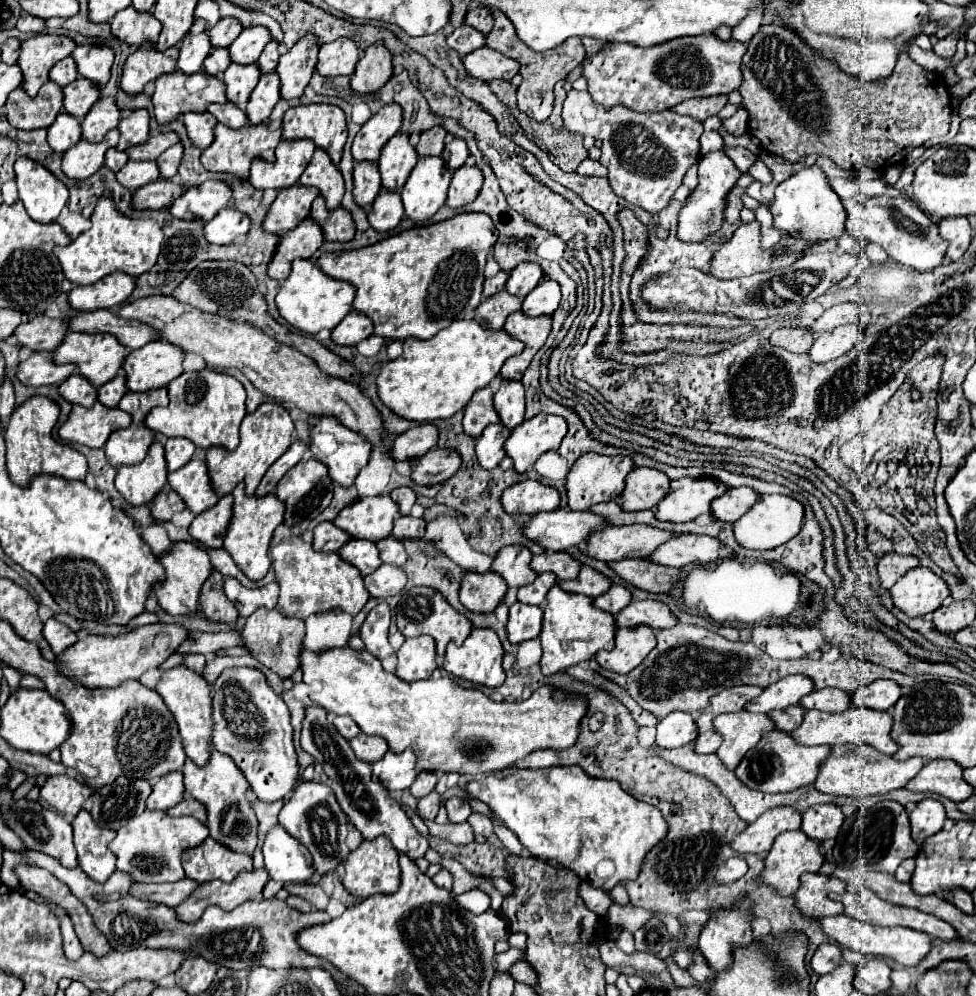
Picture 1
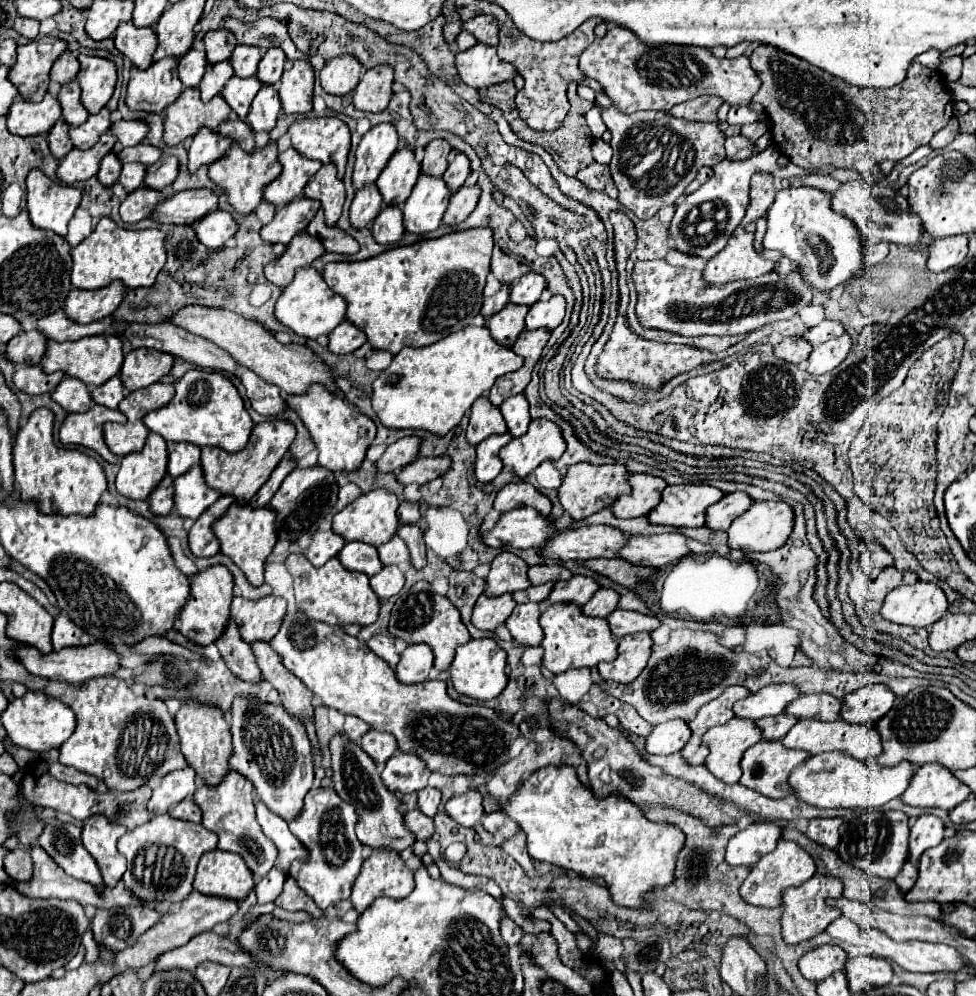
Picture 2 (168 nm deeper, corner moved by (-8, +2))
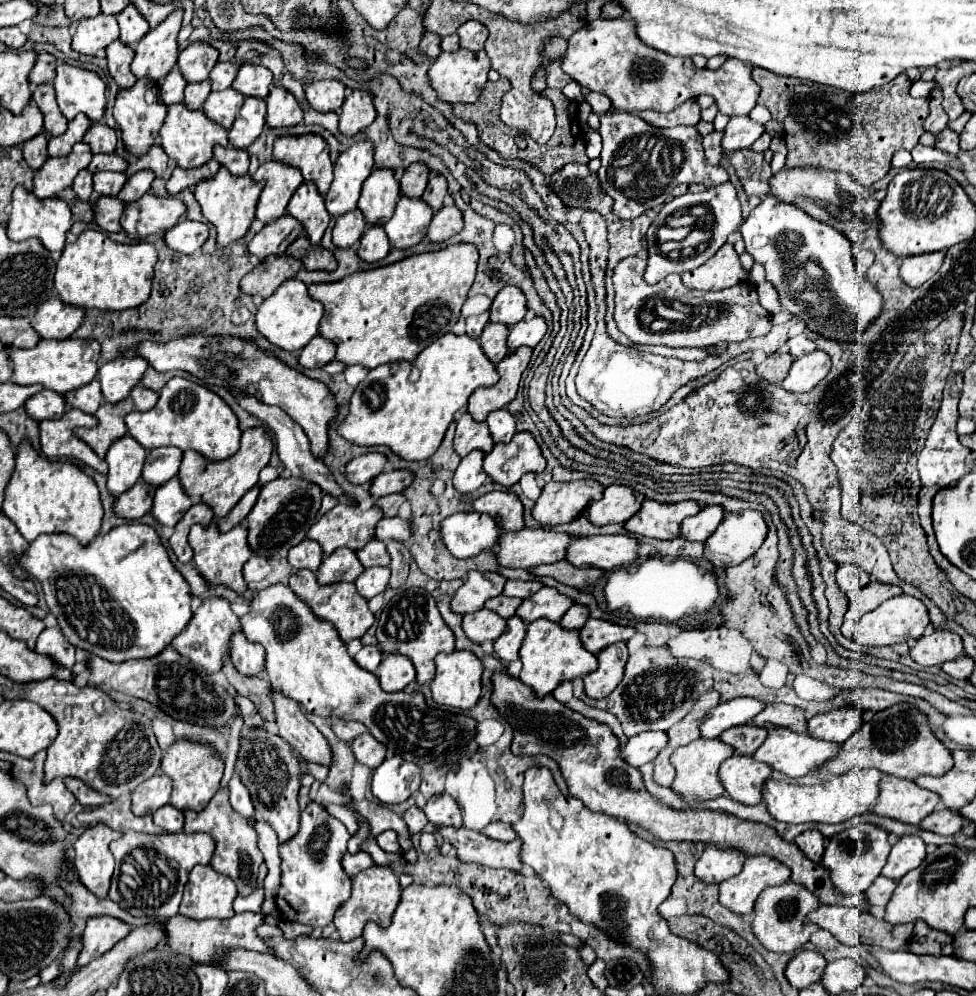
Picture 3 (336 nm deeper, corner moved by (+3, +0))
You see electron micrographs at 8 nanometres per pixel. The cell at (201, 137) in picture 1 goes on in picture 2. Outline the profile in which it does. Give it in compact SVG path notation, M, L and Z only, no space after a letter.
M199 129L199 133L193 137L193 143L189 147L189 171L195 171L201 165L209 165L217 159L221 159L231 145L231 137L223 137L221 133L211 133L211 129Z

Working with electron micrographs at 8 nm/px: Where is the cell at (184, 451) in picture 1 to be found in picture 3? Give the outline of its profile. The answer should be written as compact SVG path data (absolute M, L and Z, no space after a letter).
M160 447L154 451L148 451L142 479L144 483L152 487L160 487L162 483L170 481L178 475L182 451L176 451L176 447Z

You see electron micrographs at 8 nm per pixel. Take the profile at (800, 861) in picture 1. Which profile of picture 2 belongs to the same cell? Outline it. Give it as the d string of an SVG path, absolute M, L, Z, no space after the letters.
M779 839L775 851L763 855L751 869L749 877L745 879L745 883L741 885L741 897L753 905L763 905L763 907L777 907L781 905L781 895L783 889L791 887L791 885L799 885L803 881L807 881L809 877L813 877L817 873L815 869L815 861L811 861L811 855L801 849L799 845L795 845L795 841L783 841Z

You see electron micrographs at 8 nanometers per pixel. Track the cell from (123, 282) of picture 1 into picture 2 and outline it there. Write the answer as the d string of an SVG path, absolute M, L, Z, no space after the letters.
M113 281L107 289L71 289L65 301L65 311L69 319L77 323L91 323L111 315L127 295L123 281Z

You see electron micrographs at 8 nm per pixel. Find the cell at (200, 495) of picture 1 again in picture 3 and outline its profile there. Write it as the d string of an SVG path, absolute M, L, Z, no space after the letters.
M174 477L154 491L150 513L158 519L160 525L174 527L190 507L192 499L188 499L188 495L180 487L180 481Z

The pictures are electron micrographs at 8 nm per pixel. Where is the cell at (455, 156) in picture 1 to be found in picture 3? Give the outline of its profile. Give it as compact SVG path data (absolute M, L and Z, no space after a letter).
M432 173L430 175L430 181L428 181L428 187L422 195L422 201L426 201L434 211L440 211L442 205L444 205L444 197L448 193L448 187L446 187L446 179Z

